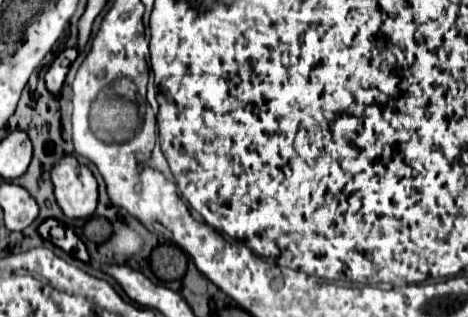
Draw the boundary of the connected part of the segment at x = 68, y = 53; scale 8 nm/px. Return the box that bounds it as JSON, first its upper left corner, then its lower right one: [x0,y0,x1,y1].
[46,48,78,98]

